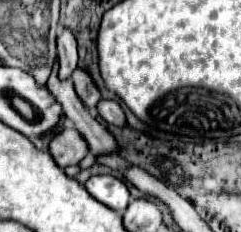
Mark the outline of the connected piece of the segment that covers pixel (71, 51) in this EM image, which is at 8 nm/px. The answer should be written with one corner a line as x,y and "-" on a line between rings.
63,30
57,38
59,50
59,80
69,80
73,70
77,68
77,42
69,30

